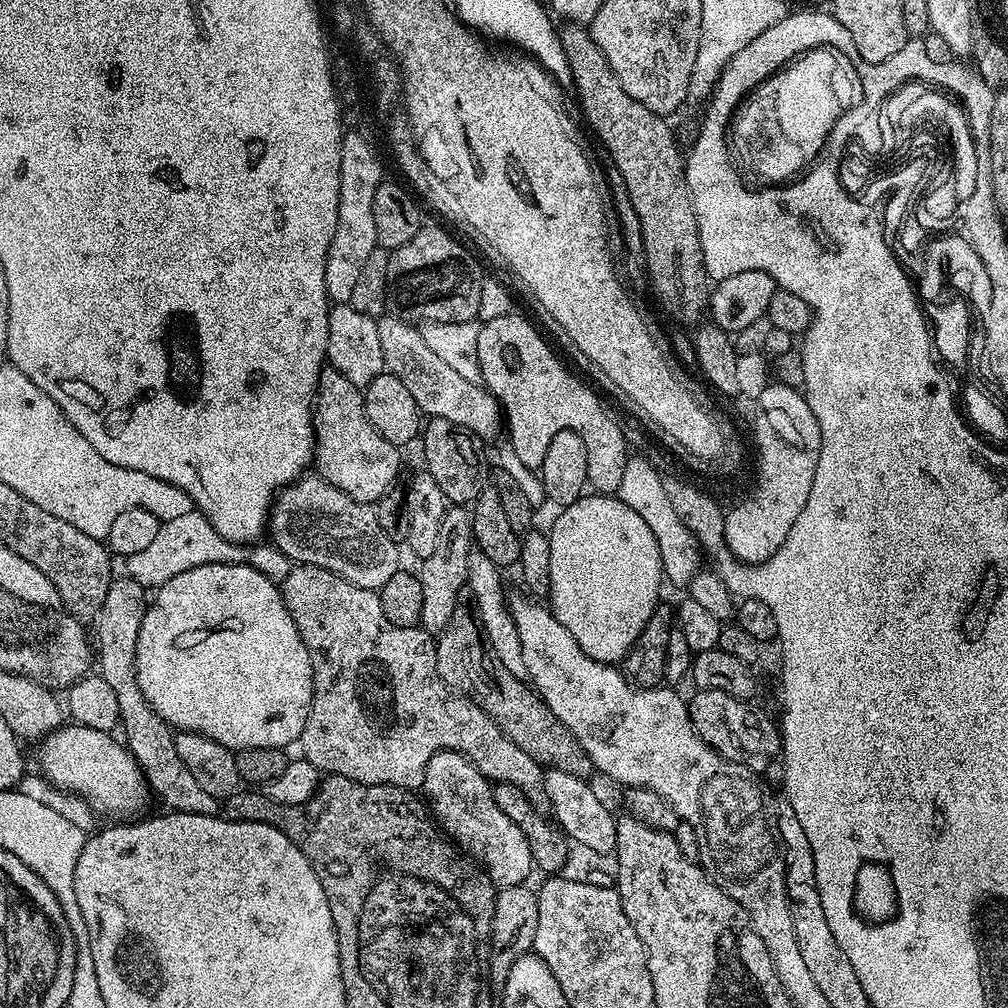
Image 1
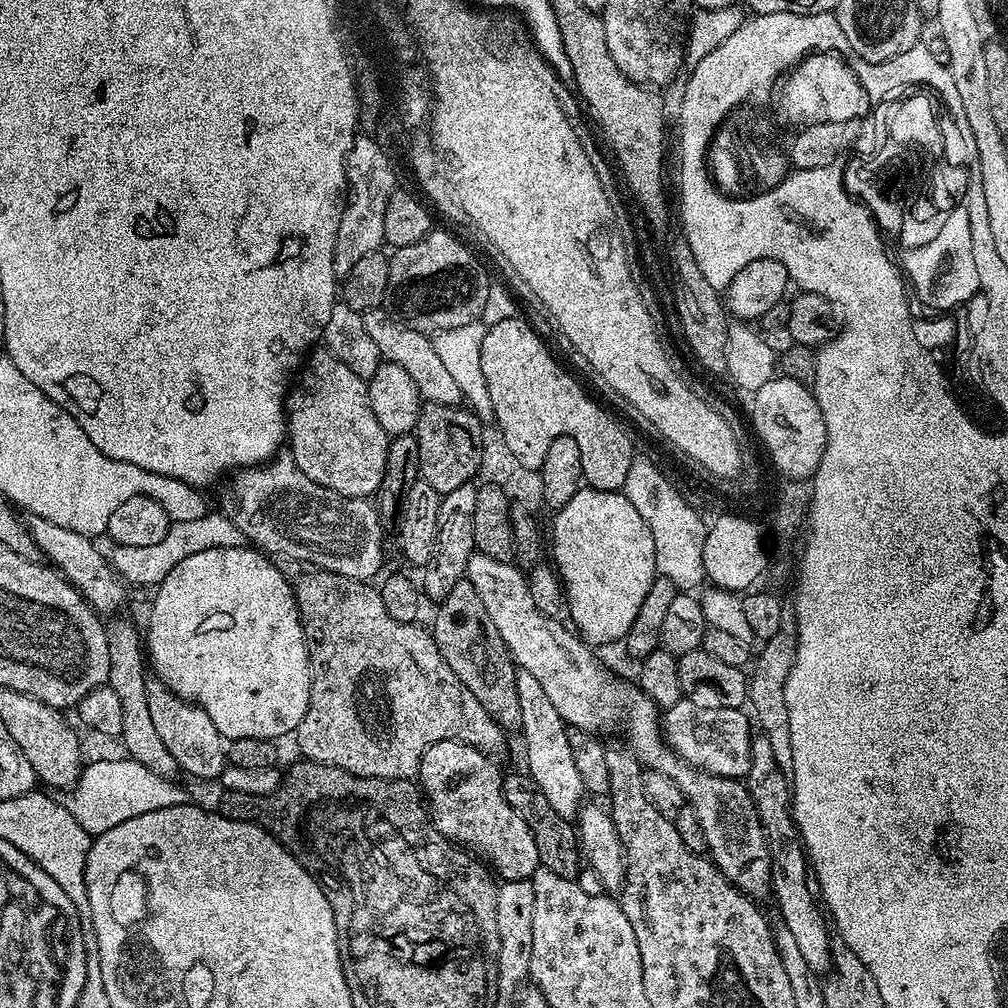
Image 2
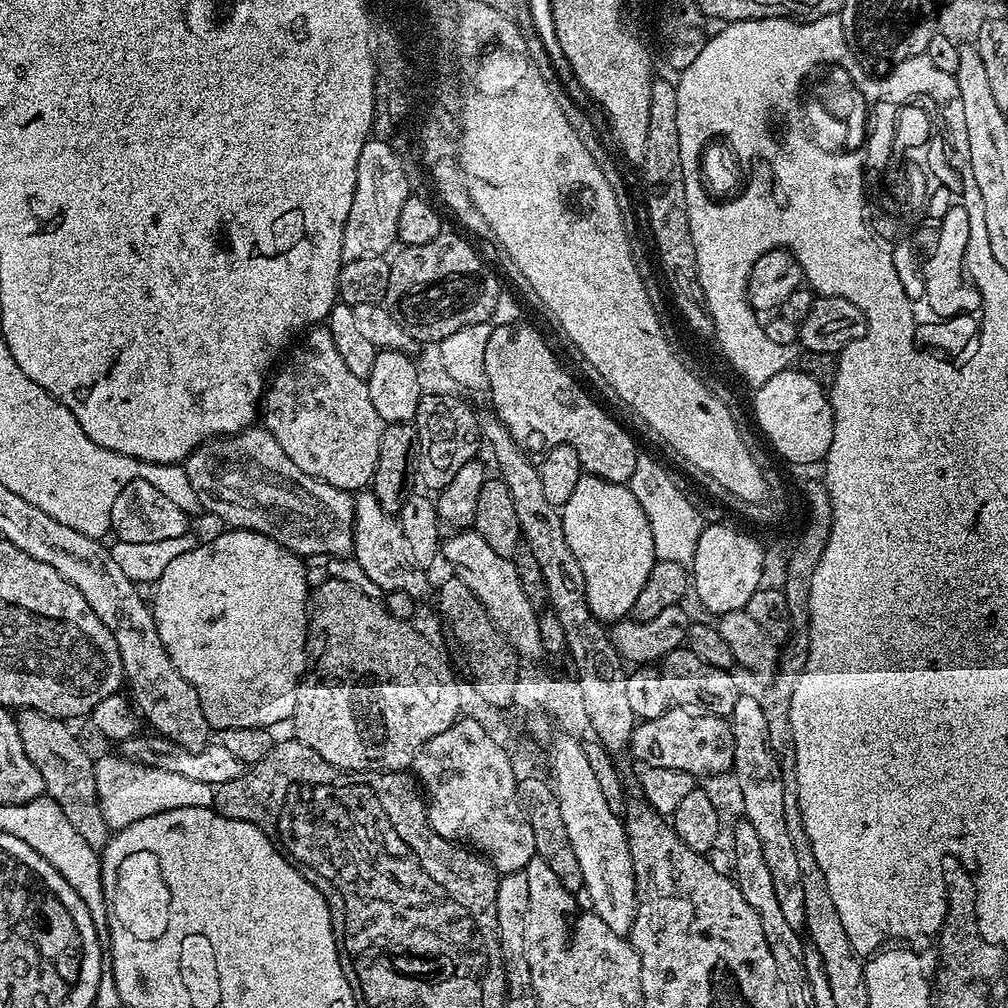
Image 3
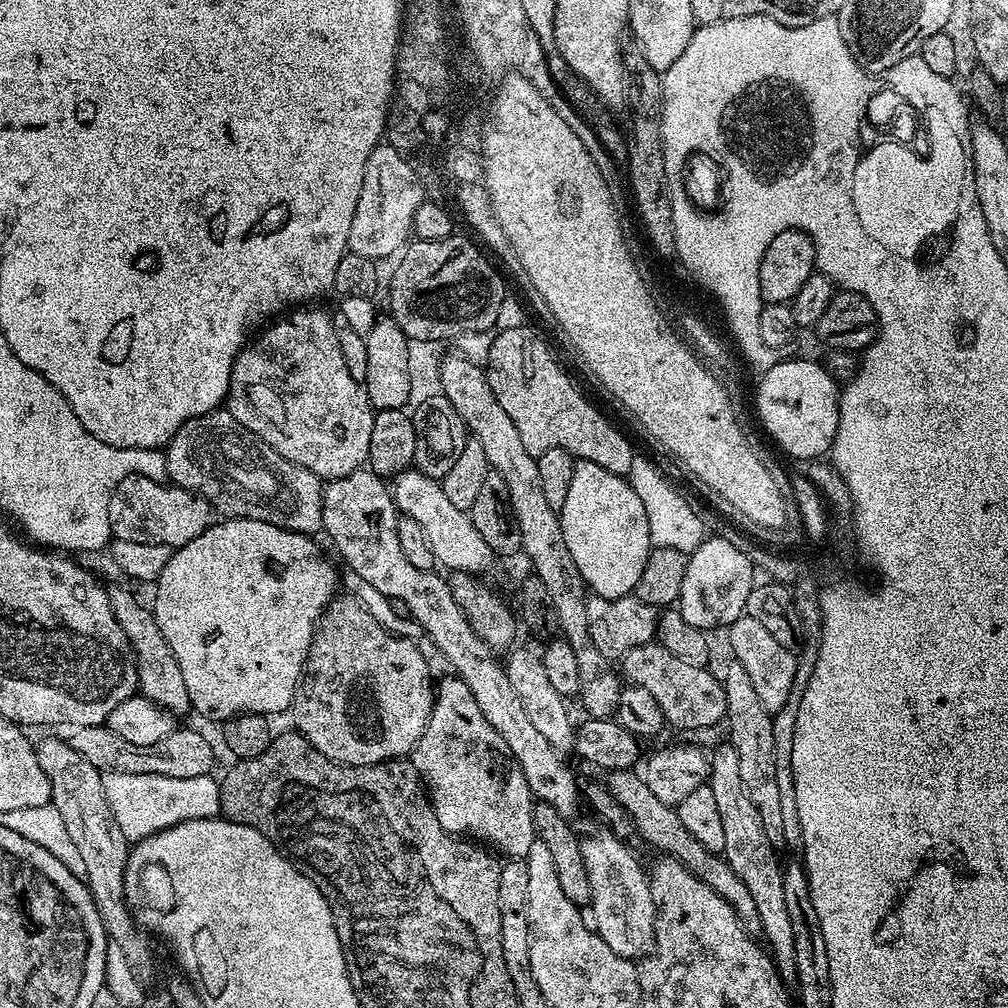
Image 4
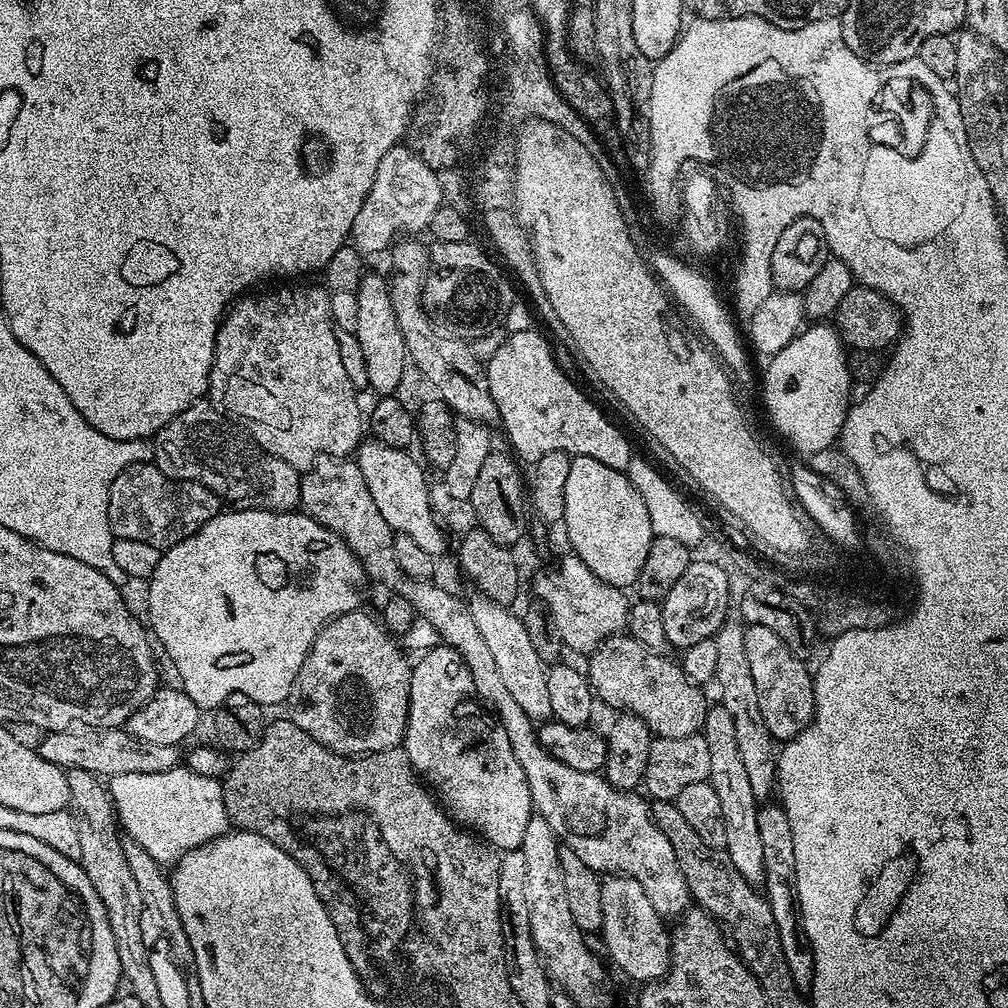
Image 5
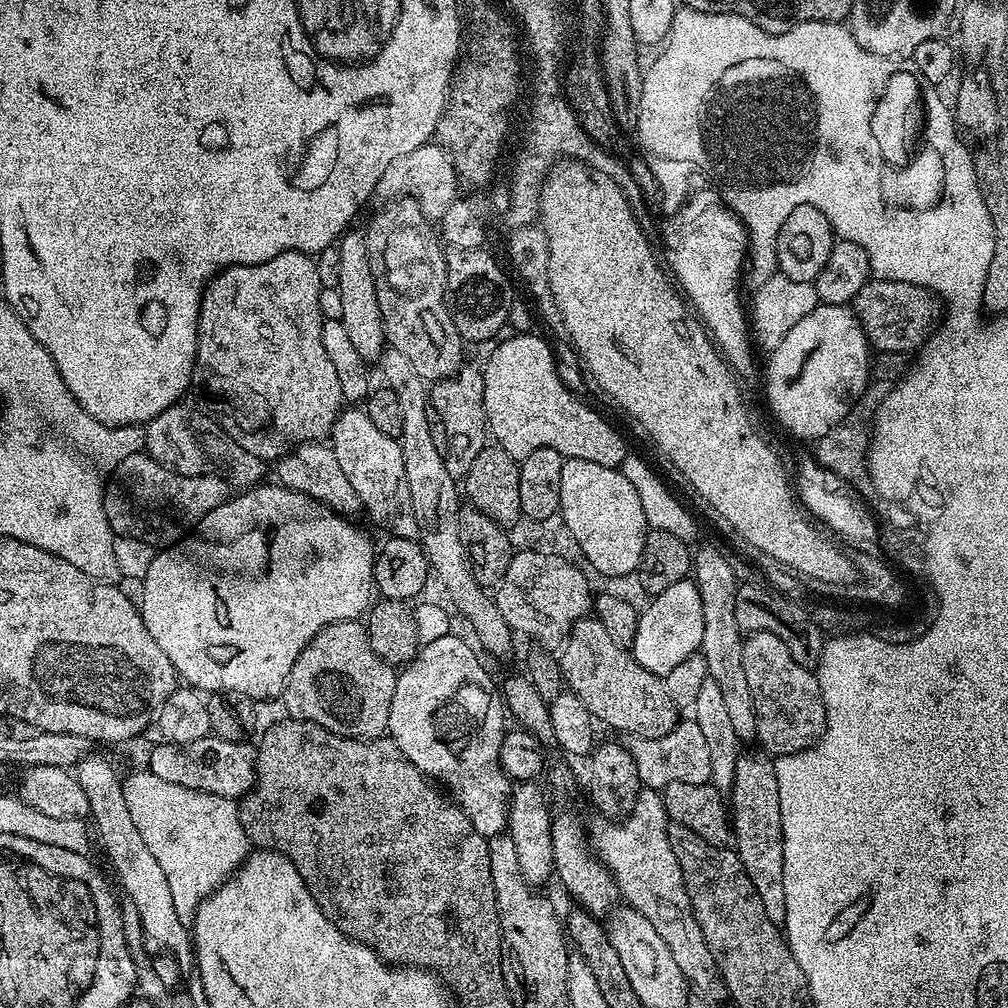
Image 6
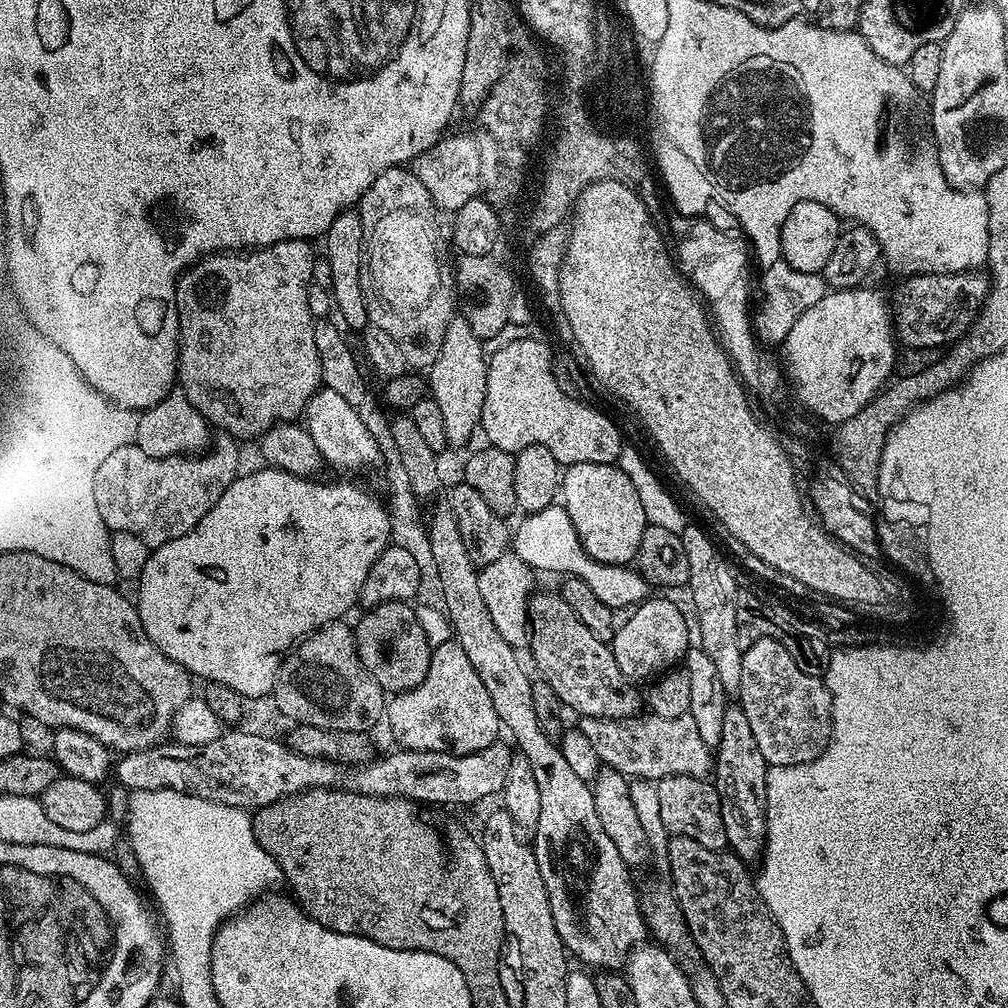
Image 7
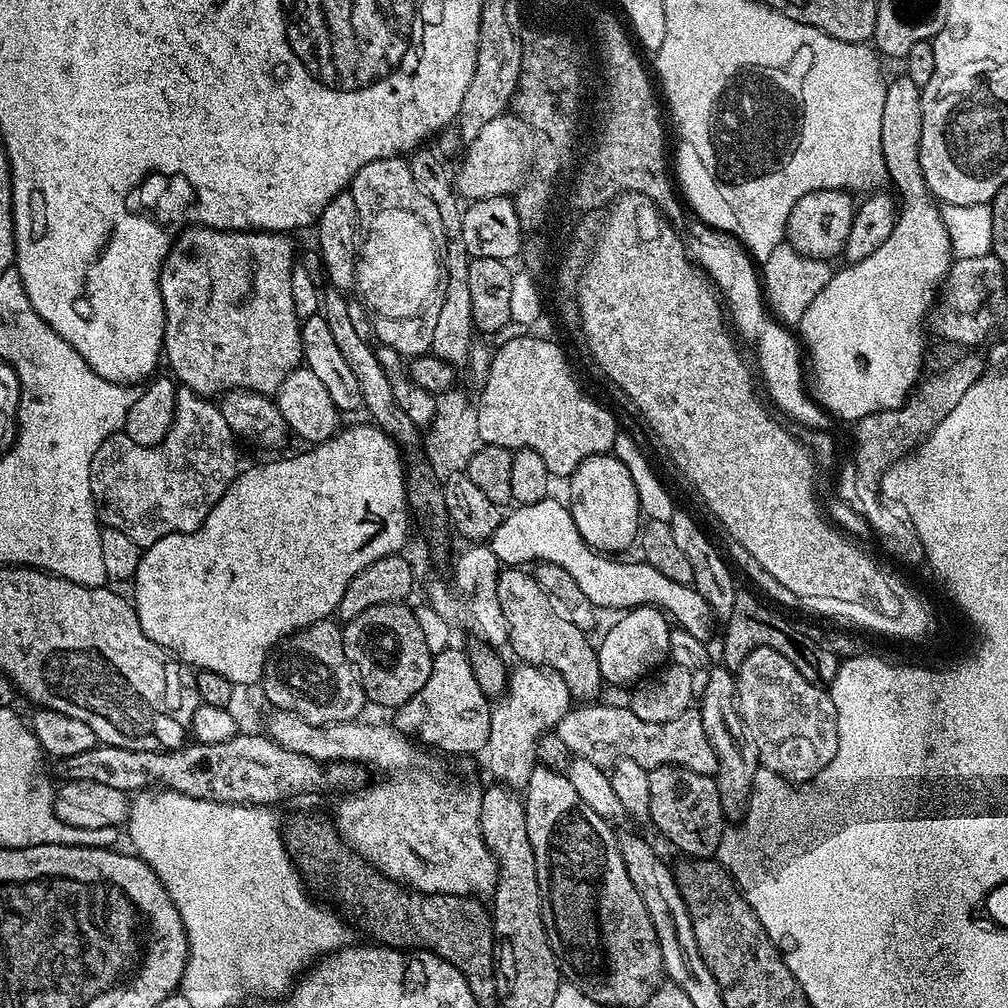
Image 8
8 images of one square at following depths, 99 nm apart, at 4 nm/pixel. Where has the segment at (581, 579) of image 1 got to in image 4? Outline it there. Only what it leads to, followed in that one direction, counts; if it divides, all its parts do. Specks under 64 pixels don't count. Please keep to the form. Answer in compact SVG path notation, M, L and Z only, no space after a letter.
M576 460L574 478L570 478L570 491L566 494L566 502L562 502L558 509L558 515L562 538L566 538L566 550L570 550L570 558L574 558L574 566L578 566L585 585L595 595L611 600L633 595L654 545L650 538L650 522L646 522L646 509L642 507L638 494L634 494L628 485L627 479L610 474L610 470L602 470L598 462Z

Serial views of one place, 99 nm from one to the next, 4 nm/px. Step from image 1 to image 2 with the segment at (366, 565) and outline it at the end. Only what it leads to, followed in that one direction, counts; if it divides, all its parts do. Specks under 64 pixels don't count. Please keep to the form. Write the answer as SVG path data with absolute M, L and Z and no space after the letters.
M284 450L272 457L267 464L254 464L251 468L241 468L231 473L228 484L228 493L224 496L224 505L222 511L224 515L231 518L234 526L238 526L238 530L242 530L245 541L249 545L255 546L257 549L263 550L268 554L279 554L289 556L290 558L298 558L303 560L305 565L315 566L317 569L325 572L333 572L334 574L342 574L346 578L354 578L355 580L371 581L371 576L379 577L381 575L380 567L384 564L384 535L386 529L380 522L380 516L376 513L375 507L367 499L350 498L338 494L334 490L330 490L326 486L318 486L318 482L314 482L310 478L306 478L306 474L302 474L302 470L298 470L298 466L294 462L291 451Z

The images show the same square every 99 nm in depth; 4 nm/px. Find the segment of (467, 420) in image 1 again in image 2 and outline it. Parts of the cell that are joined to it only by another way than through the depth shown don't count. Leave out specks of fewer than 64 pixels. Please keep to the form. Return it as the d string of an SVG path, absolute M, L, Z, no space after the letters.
M387 307L371 308L363 313L366 322L366 331L373 342L378 342L381 357L387 363L402 366L410 378L414 378L414 386L418 386L421 397L430 404L455 404L459 405L462 395L458 383L454 382L453 375L445 369L441 359L435 353L431 339L425 333L406 328L402 321L397 320Z

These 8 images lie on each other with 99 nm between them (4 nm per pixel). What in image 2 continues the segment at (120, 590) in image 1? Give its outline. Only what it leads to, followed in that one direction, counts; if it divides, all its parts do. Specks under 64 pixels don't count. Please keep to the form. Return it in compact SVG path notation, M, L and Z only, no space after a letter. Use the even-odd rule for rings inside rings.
M116 620L107 625L108 645L110 646L110 674L107 687L118 694L122 705L122 734L119 739L124 743L127 759L142 762L146 770L154 770L162 778L172 780L180 772L178 762L170 750L166 750L166 742L158 735L158 729L150 718L150 705L146 702L146 650L142 645L142 632L128 620ZM175 774L175 775L174 775Z

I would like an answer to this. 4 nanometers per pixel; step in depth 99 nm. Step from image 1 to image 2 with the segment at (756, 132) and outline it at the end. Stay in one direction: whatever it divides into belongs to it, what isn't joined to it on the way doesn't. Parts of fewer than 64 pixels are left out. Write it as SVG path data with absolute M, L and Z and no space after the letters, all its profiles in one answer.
M813 52L804 57L783 77L779 85L780 97L774 100L774 108L788 124L807 126L820 123L856 122L859 116L870 112L870 92L860 85L854 73L848 72L845 57L838 52Z

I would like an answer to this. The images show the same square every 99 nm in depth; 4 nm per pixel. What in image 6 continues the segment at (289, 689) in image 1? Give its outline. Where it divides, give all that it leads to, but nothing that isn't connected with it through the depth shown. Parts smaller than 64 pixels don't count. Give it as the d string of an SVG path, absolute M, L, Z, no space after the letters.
M261 482L247 490L241 491L239 494L233 495L226 502L222 502L222 506L218 506L218 510L210 510L210 514L206 514L206 518L202 518L200 523L192 529L191 533L179 540L177 544L169 544L161 547L157 551L154 562L150 562L150 570L146 570L144 579L139 585L140 588L140 600L138 596L138 607L140 609L140 617L142 622L146 622L146 630L150 630L150 638L154 638L154 642L158 642L159 648L162 649L162 654L166 654L166 658L170 658L170 662L174 666L177 677L187 687L195 688L204 694L211 694L213 692L237 692L243 696L248 696L253 702L261 702L260 700L268 700L271 696L279 697L284 690L284 683L286 678L290 674L290 666L294 666L294 662L298 662L298 654L302 654L302 650L305 646L313 640L314 637L322 631L326 626L330 626L334 622L342 622L343 620L360 620L361 617L367 613L370 605L374 600L374 581L372 575L374 574L374 566L376 565L376 554L378 551L377 545L372 545L372 540L363 532L360 528L355 528L352 525L353 521L347 516L340 516L337 512L331 512L325 504L319 504L314 498L310 498L306 494L301 492L295 492L289 488L284 487L279 482Z

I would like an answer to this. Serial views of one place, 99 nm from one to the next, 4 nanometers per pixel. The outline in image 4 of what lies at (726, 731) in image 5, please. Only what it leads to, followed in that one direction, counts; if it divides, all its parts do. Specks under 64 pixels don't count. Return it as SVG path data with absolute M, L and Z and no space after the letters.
M730 742L720 744L710 752L710 767L708 770L708 783L710 790L714 790L714 799L718 805L720 817L722 817L722 827L726 846L722 853L724 861L742 878L742 883L746 885L746 890L750 890L750 898L754 898L754 906L758 909L760 919L760 932L764 936L767 951L770 953L772 963L776 966L776 973L786 986L796 983L796 967L794 966L794 930L790 927L790 914L786 911L786 892L784 890L784 871L782 863L776 857L777 849L766 838L766 830L762 830L762 818L758 815L758 809L754 806L750 794L746 794L746 786L742 782L742 773L738 767L738 750Z

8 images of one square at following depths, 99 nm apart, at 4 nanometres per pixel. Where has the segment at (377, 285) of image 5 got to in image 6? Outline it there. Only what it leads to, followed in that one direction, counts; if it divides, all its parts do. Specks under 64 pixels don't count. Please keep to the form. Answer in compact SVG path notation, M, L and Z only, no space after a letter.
M349 230L338 241L338 286L342 294L342 318L340 324L346 326L346 334L358 354L365 362L379 361L386 347L386 337L382 326L382 310L378 310L378 290L374 290L374 278L370 274L370 258L366 250L363 231Z

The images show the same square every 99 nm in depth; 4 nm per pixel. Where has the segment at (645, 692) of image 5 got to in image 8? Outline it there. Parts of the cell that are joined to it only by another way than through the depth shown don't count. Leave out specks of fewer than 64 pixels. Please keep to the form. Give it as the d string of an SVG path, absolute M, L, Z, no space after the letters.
M508 566L501 571L500 577L496 580L496 593L502 610L502 618L508 627L508 648L510 652L517 656L517 661L535 664L548 669L549 672L558 673L562 682L566 682L573 701L595 701L599 697L596 695L599 694L600 688L602 689L602 681L593 641L591 644L586 633L566 618L563 610L552 601L550 594L546 594L546 590L542 590L542 586L538 586L535 575L531 571L526 571L528 570L520 566Z

